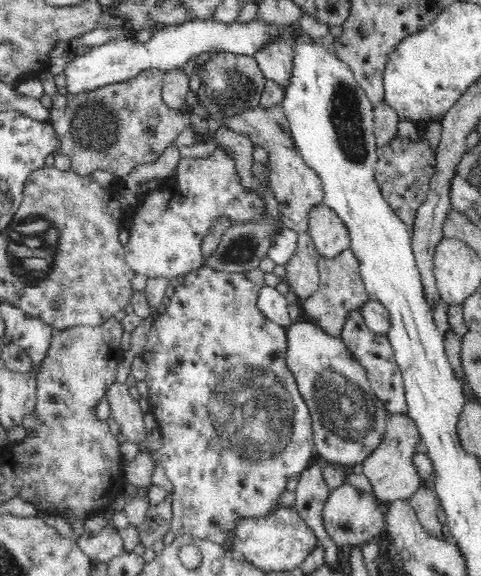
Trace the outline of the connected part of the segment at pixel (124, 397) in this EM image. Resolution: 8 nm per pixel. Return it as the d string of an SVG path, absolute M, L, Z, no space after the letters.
M115 380L105 386L102 399L107 403L110 414L119 424L127 440L139 444L145 441L146 432L143 422L143 413L139 401L129 395L128 386Z

